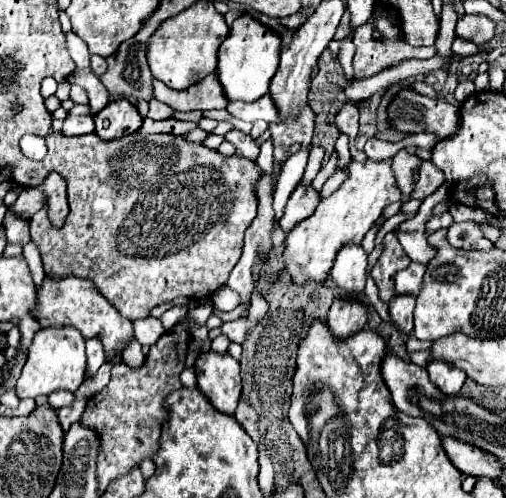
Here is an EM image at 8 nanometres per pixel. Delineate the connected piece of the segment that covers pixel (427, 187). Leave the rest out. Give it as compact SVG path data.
M424 160L421 164L421 176L414 191L410 193L412 199L424 200L445 183L442 170L438 169L431 160Z

